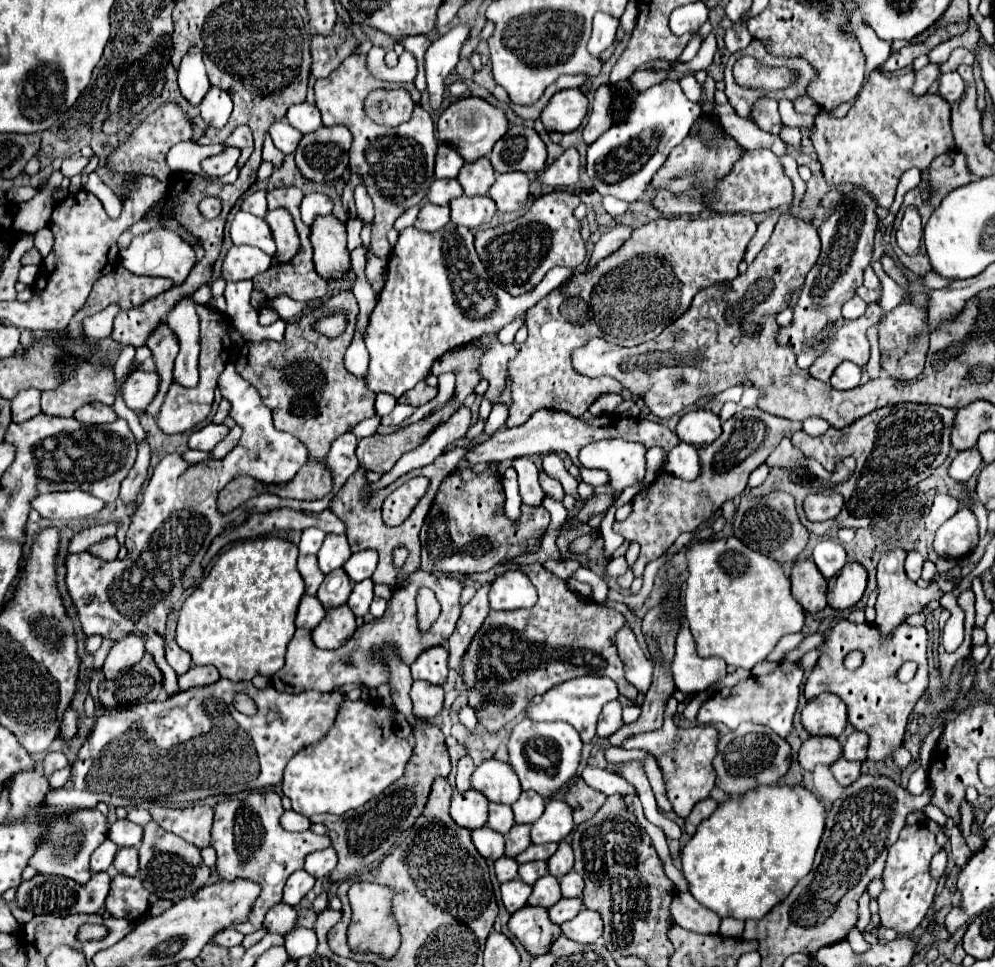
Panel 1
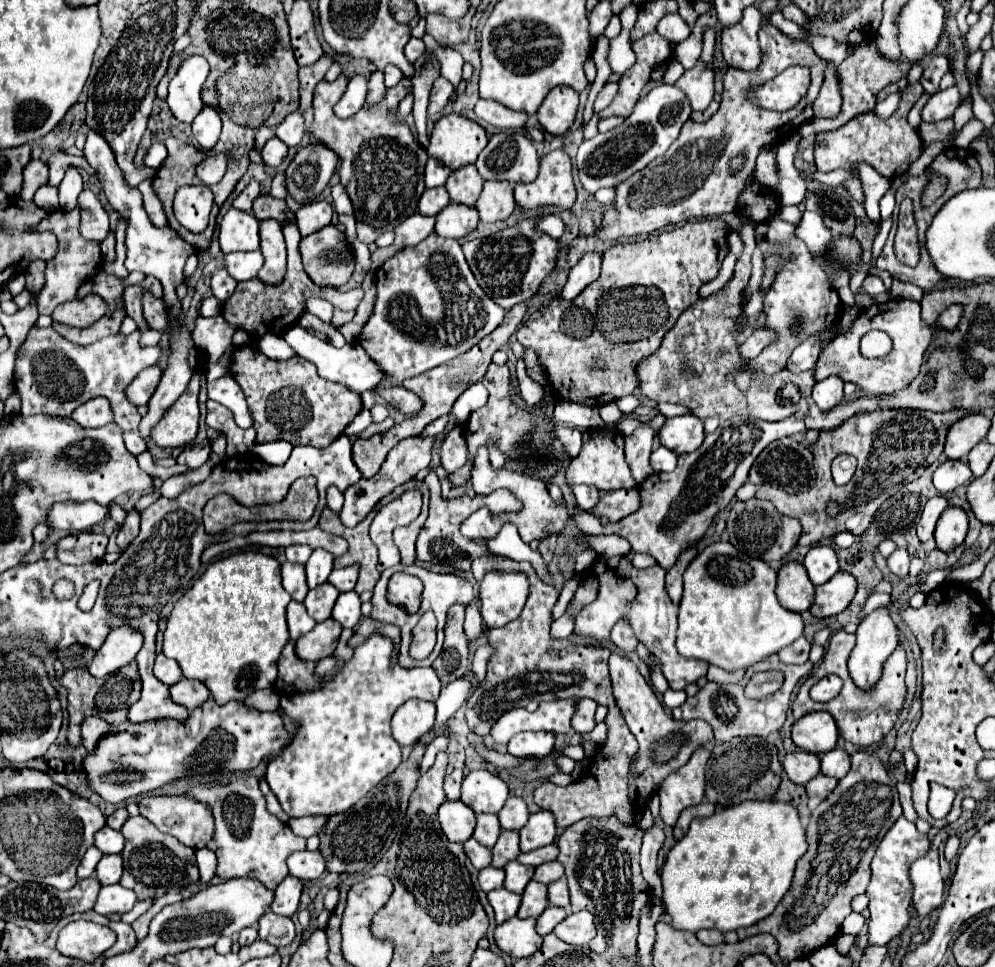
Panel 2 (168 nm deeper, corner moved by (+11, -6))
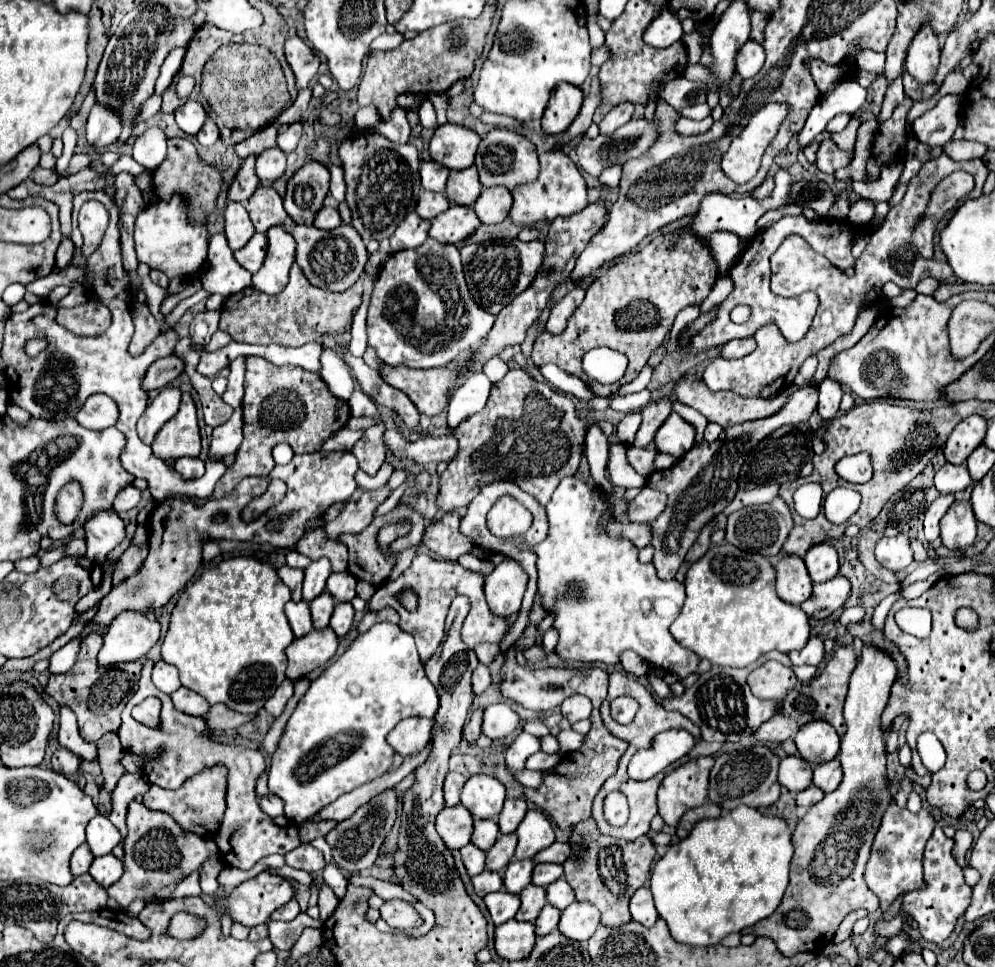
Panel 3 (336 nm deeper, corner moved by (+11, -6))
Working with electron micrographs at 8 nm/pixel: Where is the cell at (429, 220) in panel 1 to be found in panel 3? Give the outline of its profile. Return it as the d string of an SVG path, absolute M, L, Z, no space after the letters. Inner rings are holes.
M409 214L395 230L391 236L391 252L405 250L405 248L415 248L421 246L427 240L429 232L429 222L421 220L417 214Z

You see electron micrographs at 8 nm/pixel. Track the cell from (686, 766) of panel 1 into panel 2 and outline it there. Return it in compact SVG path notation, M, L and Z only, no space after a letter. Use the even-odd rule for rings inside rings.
M697 748L689 762L679 770L671 772L657 790L661 798L661 818L665 824L675 826L681 810L697 806L705 794L705 762L709 752Z

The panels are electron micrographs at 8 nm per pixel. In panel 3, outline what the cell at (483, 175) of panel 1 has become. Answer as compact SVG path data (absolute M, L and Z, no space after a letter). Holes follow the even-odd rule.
M469 166L465 170L457 170L449 174L447 180L447 190L445 196L449 202L453 204L461 204L461 206L473 206L475 200L479 198L483 186L479 182L477 176L477 168Z

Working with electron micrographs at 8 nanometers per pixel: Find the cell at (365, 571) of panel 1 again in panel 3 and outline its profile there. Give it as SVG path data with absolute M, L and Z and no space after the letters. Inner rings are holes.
M349 572L331 574L327 580L327 592L335 602L351 602L355 598L355 584L357 580Z

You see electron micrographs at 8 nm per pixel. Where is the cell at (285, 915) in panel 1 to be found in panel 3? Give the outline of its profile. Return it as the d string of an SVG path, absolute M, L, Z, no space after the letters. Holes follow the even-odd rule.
M301 912L291 922L269 922L269 940L279 950L291 950L301 936L301 928L320 928L323 922L320 919L313 919L305 912Z

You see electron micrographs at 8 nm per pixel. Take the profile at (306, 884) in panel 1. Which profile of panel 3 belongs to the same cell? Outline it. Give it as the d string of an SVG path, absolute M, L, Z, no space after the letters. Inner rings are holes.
M293 898L289 904L281 906L277 912L273 912L271 920L293 920L299 912L301 912L301 910L299 910L299 904L297 904L297 900Z

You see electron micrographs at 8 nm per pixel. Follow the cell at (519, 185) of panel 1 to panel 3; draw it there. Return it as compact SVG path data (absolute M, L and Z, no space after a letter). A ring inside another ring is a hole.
M485 188L475 202L475 212L483 224L499 224L507 218L513 198L507 188Z

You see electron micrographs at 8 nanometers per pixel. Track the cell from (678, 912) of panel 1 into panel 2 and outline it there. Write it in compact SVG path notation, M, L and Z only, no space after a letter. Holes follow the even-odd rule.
M699 930L695 936L697 936L699 942L703 942L707 946L715 946L715 944L723 942L723 934L717 932L717 930Z

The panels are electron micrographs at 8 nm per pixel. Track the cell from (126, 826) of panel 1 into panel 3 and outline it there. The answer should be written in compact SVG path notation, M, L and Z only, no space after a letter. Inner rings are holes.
M97 814L87 824L87 844L89 844L89 850L93 852L93 856L109 854L119 842L121 842L121 834L107 816Z

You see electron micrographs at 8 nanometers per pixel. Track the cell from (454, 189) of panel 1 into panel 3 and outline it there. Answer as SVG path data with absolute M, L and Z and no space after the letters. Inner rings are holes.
M421 192L417 200L417 214L423 220L433 220L441 212L449 208L449 200L445 200L445 194L435 194L435 192Z

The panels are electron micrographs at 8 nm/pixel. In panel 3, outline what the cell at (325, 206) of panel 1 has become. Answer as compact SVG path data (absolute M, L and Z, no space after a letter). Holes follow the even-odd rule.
M325 206L325 208L321 208L321 210L317 212L317 216L315 216L315 226L317 226L317 228L323 228L323 230L333 230L333 228L341 226L341 216L339 216L339 212L337 212L335 208Z

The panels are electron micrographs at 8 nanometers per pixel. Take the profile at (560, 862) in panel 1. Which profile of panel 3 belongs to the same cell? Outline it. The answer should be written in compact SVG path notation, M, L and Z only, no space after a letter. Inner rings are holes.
M535 864L533 868L533 884L547 888L551 882L563 876L563 866L559 864Z

